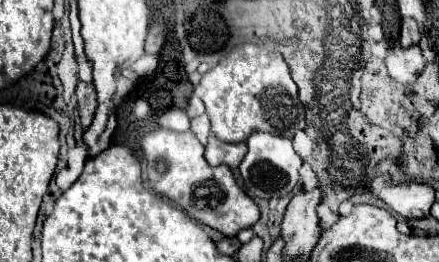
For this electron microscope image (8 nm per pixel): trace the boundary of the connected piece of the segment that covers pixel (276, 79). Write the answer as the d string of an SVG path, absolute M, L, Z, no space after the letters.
M239 44L235 46L215 68L203 74L201 78L205 112L211 118L213 134L223 142L245 142L251 132L273 132L285 138L293 138L295 132L305 130L305 106L297 98L297 86L289 74L285 58L259 44Z

